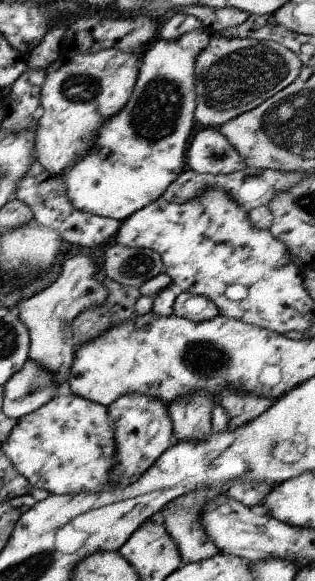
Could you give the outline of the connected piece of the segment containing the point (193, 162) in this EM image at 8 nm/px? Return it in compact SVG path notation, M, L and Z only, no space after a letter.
M203 127L191 138L185 160L185 168L198 173L226 175L246 166L228 138L214 127Z

